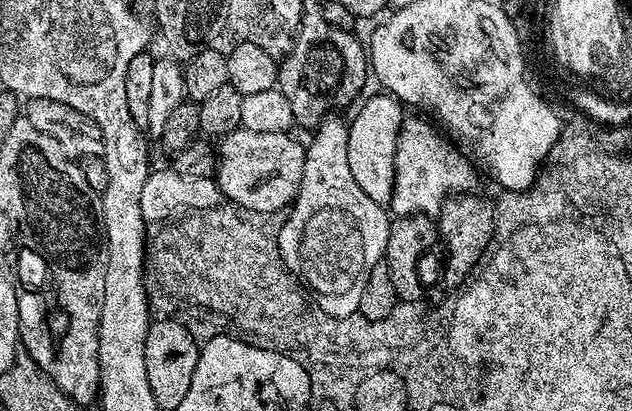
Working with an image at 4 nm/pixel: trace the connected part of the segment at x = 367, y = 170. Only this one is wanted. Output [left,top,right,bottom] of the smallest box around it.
[347,94,403,207]

